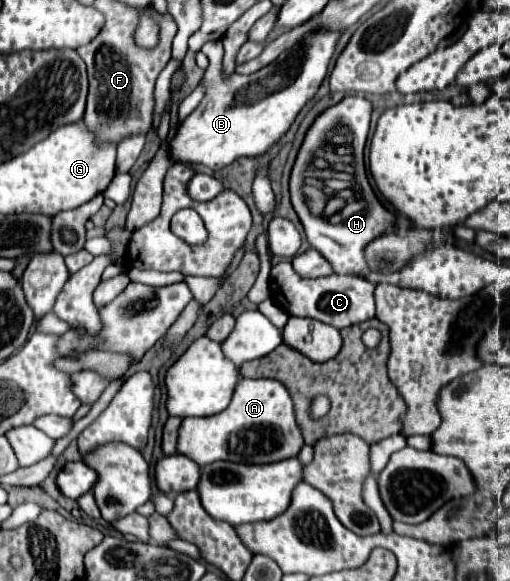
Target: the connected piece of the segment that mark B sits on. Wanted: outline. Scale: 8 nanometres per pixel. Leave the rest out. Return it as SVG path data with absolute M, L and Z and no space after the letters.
M312 29L290 49L280 53L278 61L254 75L232 75L228 81L222 79L222 41L204 43L202 53L210 59L204 73L208 91L170 141L174 161L202 163L210 169L222 169L238 157L258 157L266 153L290 129L302 107L320 89L342 33L344 29Z

